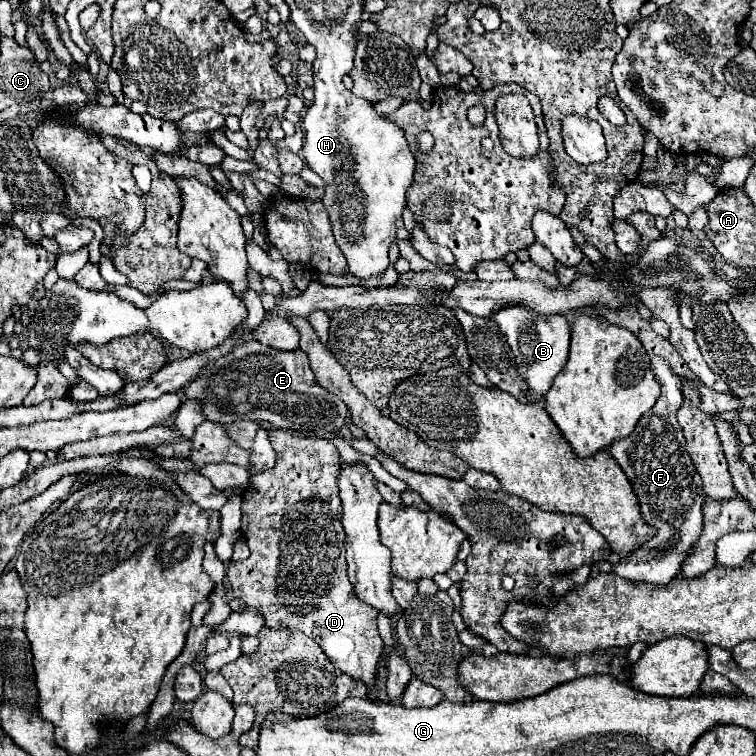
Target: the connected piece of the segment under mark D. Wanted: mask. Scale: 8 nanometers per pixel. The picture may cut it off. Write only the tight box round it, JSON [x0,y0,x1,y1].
[226,428,384,700]

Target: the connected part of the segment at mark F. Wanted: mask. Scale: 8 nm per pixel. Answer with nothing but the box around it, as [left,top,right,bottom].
[610,356,702,584]

